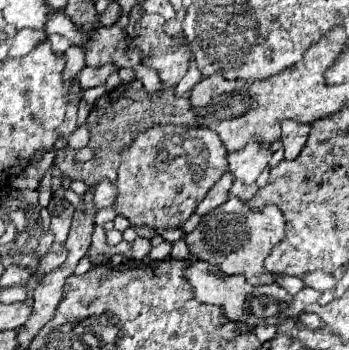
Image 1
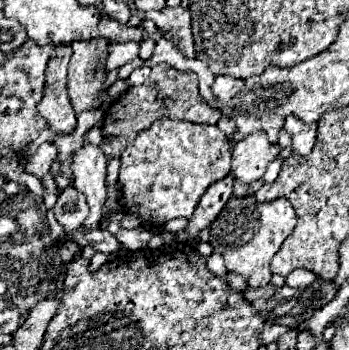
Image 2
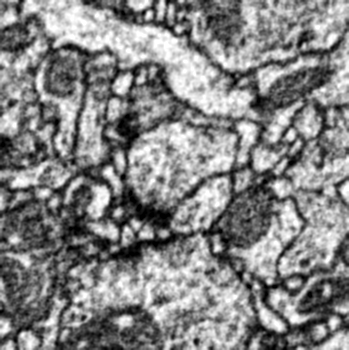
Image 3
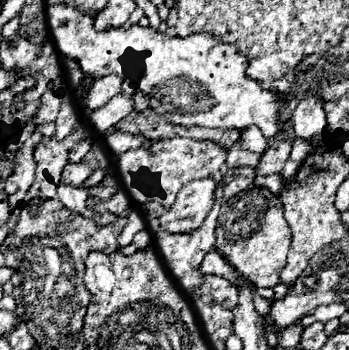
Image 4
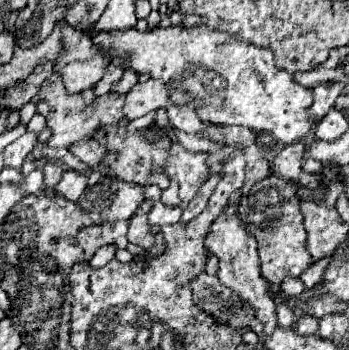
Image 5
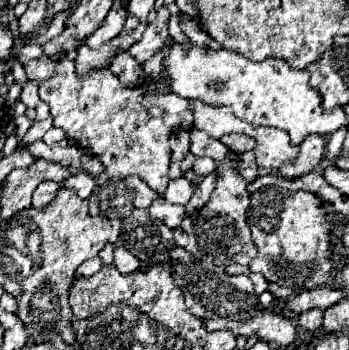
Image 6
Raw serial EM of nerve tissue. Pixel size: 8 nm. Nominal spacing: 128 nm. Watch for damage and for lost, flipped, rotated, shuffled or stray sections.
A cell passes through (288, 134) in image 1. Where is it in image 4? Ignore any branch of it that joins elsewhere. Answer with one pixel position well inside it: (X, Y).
(309, 119)

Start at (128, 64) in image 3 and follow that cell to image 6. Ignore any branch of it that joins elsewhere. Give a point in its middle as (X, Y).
(265, 93)

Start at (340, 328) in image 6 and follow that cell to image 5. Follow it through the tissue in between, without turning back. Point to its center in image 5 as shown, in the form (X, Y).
(333, 328)

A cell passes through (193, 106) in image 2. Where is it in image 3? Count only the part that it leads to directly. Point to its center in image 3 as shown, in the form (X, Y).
(151, 104)

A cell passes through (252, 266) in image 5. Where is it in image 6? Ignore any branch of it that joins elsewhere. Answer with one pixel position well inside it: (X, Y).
(219, 234)

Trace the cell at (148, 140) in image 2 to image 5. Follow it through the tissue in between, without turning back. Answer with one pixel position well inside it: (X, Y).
(189, 170)

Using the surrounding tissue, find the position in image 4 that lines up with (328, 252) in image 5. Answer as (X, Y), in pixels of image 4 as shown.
(318, 256)

